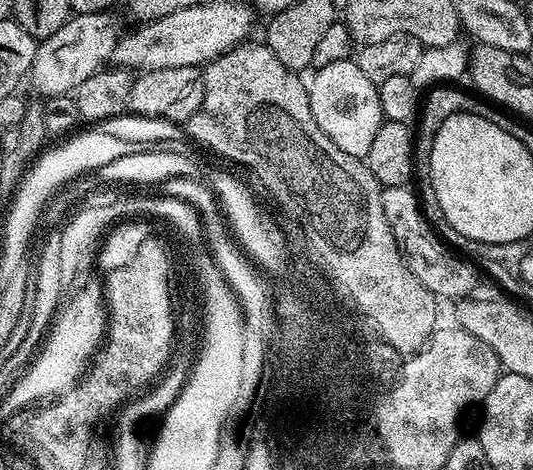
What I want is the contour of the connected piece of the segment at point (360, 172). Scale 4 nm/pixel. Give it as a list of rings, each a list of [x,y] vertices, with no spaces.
[[[243,43],[230,50],[228,53],[222,54],[218,58],[203,66],[202,72],[204,75],[204,101],[200,104],[200,109],[186,122],[186,133],[193,142],[201,141],[204,145],[209,145],[216,155],[220,157],[225,154],[232,154],[232,157],[240,157],[244,161],[251,161],[256,169],[259,170],[261,177],[272,188],[272,192],[276,193],[277,197],[282,198],[282,203],[279,208],[289,213],[289,218],[297,219],[297,222],[304,224],[307,228],[308,238],[310,238],[311,246],[313,247],[314,255],[323,266],[328,270],[328,273],[340,282],[351,294],[352,299],[359,304],[365,311],[365,315],[369,322],[372,322],[379,331],[382,331],[384,337],[388,341],[392,341],[394,345],[398,345],[400,349],[414,349],[420,342],[424,341],[425,334],[428,330],[435,332],[438,328],[436,321],[436,305],[438,299],[434,296],[426,286],[418,283],[418,279],[410,271],[410,267],[404,262],[404,257],[400,254],[398,243],[394,239],[394,235],[390,231],[390,223],[386,223],[386,215],[382,211],[382,188],[380,181],[374,179],[372,172],[368,170],[367,164],[361,158],[351,157],[346,155],[346,151],[342,151],[342,147],[338,147],[338,143],[334,143],[334,139],[330,139],[330,135],[326,135],[326,131],[322,131],[322,127],[318,127],[318,123],[314,119],[314,111],[310,107],[310,99],[308,98],[308,86],[302,80],[299,72],[287,69],[280,62],[278,55],[274,55],[274,51],[269,49],[267,44],[250,45],[251,43]]]

